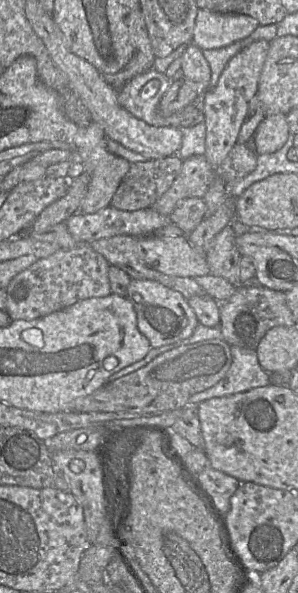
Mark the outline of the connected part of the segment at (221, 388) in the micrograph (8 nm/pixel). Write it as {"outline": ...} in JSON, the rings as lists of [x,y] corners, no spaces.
{"outline":[[[230,346],[231,366],[226,375],[214,386],[192,395],[188,399],[189,407],[211,399],[229,396],[265,387],[270,384],[270,374],[260,366],[256,349]]]}

